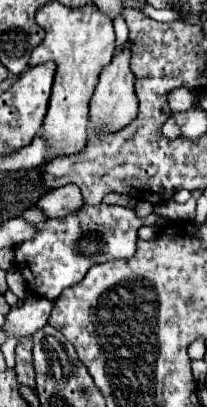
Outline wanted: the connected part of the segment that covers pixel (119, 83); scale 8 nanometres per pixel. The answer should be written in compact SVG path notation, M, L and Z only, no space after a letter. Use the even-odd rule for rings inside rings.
M130 40L114 54L112 62L104 66L100 74L100 82L94 90L92 102L90 102L90 122L96 126L98 122L106 122L110 130L122 130L128 126L136 114L138 114L138 98L134 94L134 74L130 70Z

